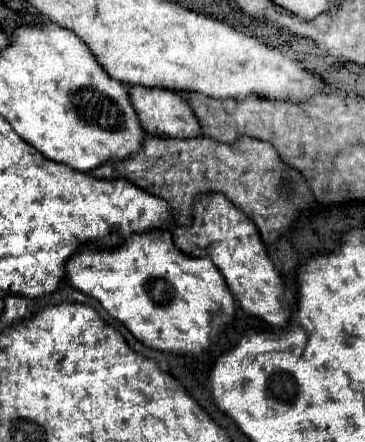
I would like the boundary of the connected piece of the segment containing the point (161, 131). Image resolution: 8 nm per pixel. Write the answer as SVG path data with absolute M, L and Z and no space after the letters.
M129 86L129 98L131 104L139 116L141 126L149 132L149 134L157 134L157 136L173 136L173 138L193 138L193 136L201 136L199 124L191 112L191 108L187 106L187 102L183 100L183 96L179 92L173 90L163 90L163 88L145 88L145 86Z

